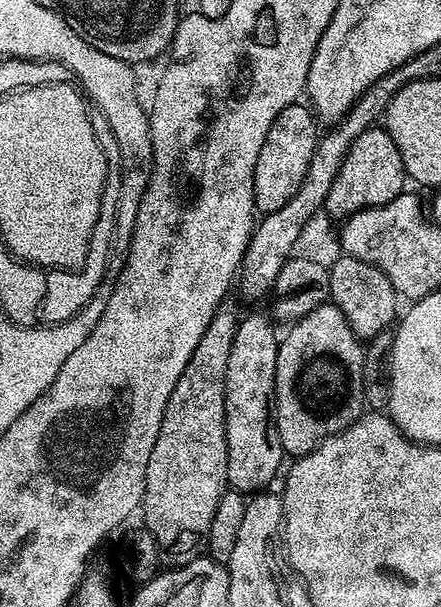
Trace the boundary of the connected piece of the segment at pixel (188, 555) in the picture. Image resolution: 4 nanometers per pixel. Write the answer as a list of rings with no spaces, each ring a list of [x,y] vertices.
[[[225,301],[221,303],[219,311],[217,311],[216,316],[210,321],[210,325],[207,329],[200,332],[200,340],[198,345],[194,349],[194,353],[190,357],[190,361],[185,363],[182,369],[182,377],[176,379],[176,384],[174,385],[174,393],[168,395],[168,404],[166,405],[166,413],[162,417],[162,425],[158,429],[158,441],[154,441],[154,453],[150,453],[150,465],[146,465],[146,477],[144,478],[144,502],[142,504],[142,515],[144,511],[144,519],[146,522],[146,530],[152,534],[154,541],[156,542],[156,548],[160,551],[160,562],[161,564],[167,565],[169,568],[174,567],[185,567],[190,561],[201,558],[205,554],[206,544],[208,541],[208,534],[210,533],[210,521],[214,521],[214,509],[218,509],[218,501],[222,501],[224,492],[229,490],[228,486],[228,446],[226,445],[226,361],[230,361],[230,349],[234,345],[234,333],[236,332],[236,325],[238,322],[238,315],[235,315],[236,307],[232,304],[232,301]]]

